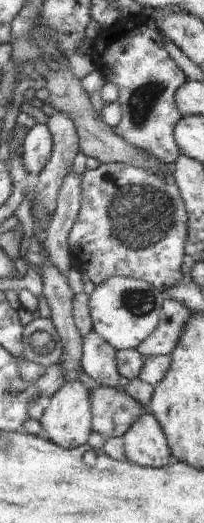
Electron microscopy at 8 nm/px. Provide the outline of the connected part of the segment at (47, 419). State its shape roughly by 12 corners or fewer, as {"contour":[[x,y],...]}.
{"contour":[[85,383],[64,384],[44,405],[46,439],[87,445],[93,407]]}

